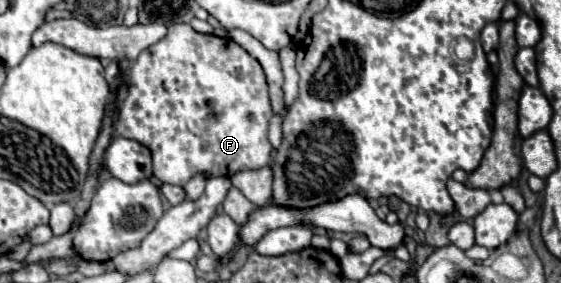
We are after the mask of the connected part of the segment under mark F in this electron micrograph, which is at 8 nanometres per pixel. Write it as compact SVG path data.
M187 23L169 25L167 37L145 49L133 61L127 79L127 95L119 105L115 131L121 137L139 141L151 151L153 175L159 181L183 187L197 173L205 177L231 177L243 169L269 165L273 147L267 139L267 125L273 109L265 73L259 61L231 39L197 33Z

